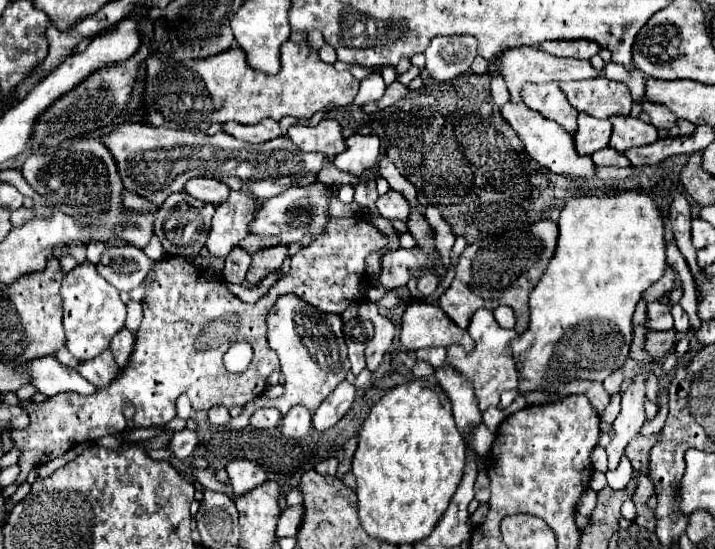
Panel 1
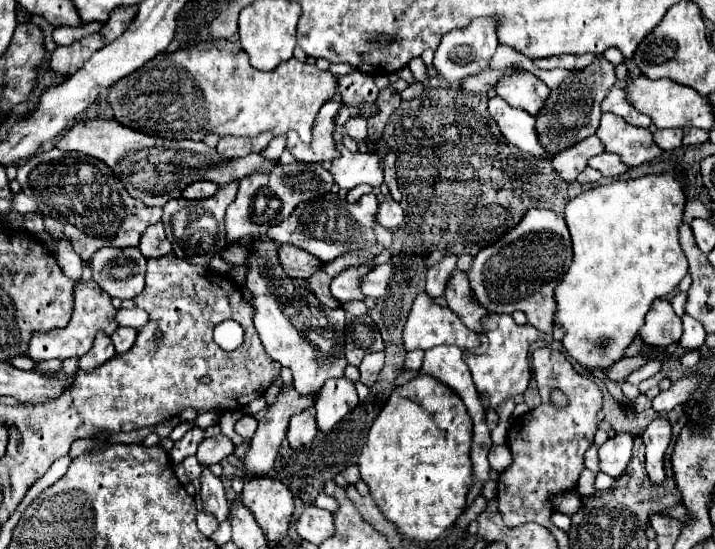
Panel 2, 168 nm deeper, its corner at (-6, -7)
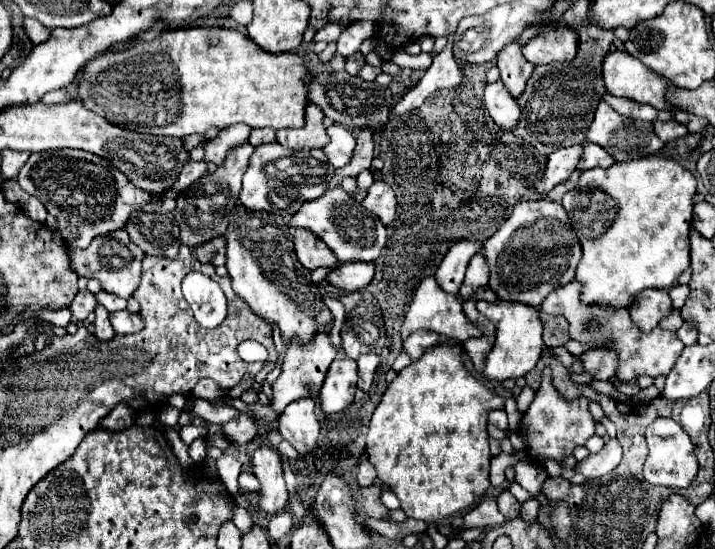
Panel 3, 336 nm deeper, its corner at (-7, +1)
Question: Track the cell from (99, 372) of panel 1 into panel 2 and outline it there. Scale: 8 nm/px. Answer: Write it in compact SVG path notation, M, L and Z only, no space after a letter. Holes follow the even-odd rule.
M100 333L100 337L96 337L92 349L84 357L80 357L78 369L92 371L92 369L104 365L106 361L110 361L114 355L116 355L116 351L114 351L114 345L112 345L110 337L104 337L104 333Z

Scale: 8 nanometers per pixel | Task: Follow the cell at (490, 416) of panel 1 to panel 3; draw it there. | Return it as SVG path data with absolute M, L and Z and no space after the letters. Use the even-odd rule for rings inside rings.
M495 409L489 413L489 423L493 423L495 427L499 427L501 431L507 431L507 413L503 409Z

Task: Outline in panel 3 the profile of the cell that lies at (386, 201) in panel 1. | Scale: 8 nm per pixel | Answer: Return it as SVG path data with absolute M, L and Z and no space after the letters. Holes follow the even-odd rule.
M375 181L375 183L369 187L369 191L367 191L365 199L361 201L361 205L363 205L367 211L375 213L375 215L381 219L383 225L389 225L389 223L393 221L393 217L395 217L397 201L395 201L393 189L391 189L385 181Z

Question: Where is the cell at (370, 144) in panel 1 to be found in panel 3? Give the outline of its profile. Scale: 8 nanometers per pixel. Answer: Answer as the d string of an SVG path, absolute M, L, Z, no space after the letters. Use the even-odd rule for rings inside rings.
M337 123L327 127L327 135L329 135L329 143L323 147L323 153L327 155L329 163L335 169L345 167L353 155L353 149L355 149L353 135L343 125L337 125Z

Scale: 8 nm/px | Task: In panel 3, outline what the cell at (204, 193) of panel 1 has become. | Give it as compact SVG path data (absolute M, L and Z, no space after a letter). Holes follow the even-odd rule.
M189 159L189 161L183 165L181 173L179 173L177 187L179 187L181 191L185 191L187 187L191 187L191 183L195 183L195 181L205 173L205 169L207 169L205 161L191 161L191 159Z

